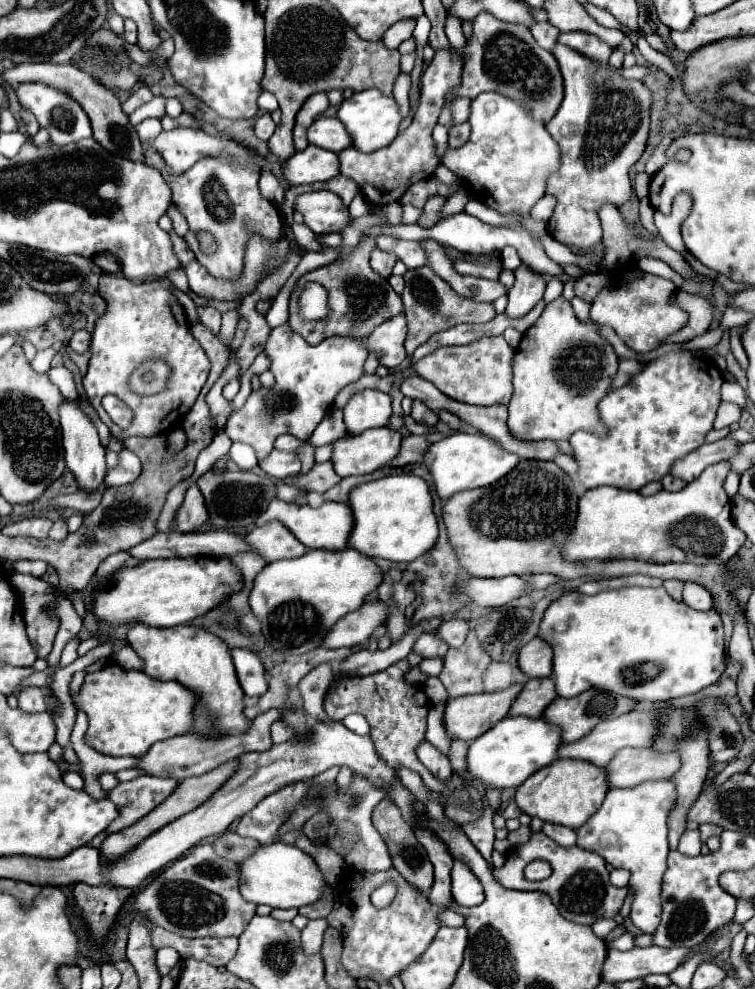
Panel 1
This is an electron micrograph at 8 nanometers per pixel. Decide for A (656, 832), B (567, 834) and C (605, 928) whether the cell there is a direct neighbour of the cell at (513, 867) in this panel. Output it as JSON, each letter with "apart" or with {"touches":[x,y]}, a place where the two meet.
{"A":{"touches":[592,851]},"B":{"touches":[556,841]},"C":{"touches":[600,919]}}

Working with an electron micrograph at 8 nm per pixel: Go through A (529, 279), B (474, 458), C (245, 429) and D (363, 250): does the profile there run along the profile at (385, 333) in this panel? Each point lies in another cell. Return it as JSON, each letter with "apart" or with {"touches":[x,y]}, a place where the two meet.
{"A":"apart","B":"apart","C":{"touches":[366,347]},"D":{"touches":[383,322]}}

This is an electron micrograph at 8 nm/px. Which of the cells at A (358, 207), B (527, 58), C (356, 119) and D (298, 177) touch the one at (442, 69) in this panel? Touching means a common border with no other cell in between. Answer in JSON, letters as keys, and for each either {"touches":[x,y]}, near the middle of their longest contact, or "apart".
{"A":{"touches":[365,197]},"B":{"touches":[453,88]},"C":{"touches":[374,149]},"D":{"touches":[338,162]}}

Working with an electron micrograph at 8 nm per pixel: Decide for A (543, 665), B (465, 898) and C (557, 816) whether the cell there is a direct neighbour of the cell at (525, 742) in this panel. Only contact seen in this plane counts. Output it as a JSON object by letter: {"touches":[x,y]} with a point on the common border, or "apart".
{"A":"apart","B":"apart","C":{"touches":[535,772]}}

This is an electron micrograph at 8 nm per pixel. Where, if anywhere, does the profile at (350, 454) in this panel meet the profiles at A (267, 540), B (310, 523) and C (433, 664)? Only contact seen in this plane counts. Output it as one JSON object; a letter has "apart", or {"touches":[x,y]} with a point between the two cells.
{"A":"apart","B":"apart","C":"apart"}

